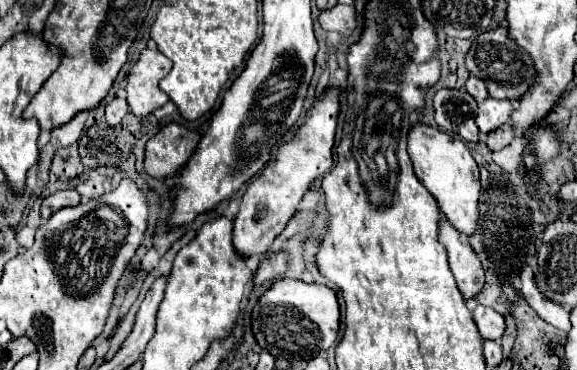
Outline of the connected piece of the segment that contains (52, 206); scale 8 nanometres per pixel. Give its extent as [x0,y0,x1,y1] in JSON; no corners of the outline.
[41,190,79,220]

